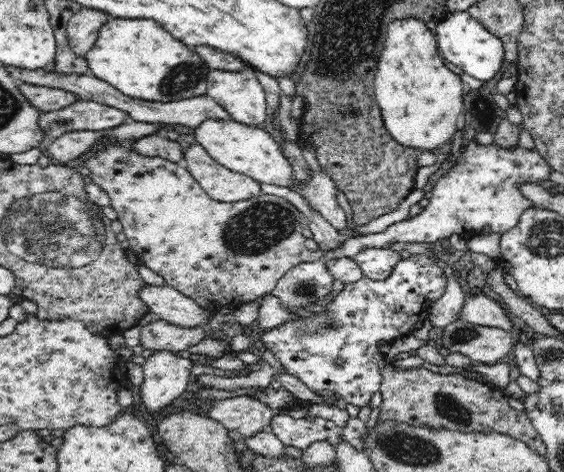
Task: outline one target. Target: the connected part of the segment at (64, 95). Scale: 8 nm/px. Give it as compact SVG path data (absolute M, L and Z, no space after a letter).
M17 82L17 87L24 98L40 113L62 110L61 108L74 103L75 94L62 88L20 82Z

